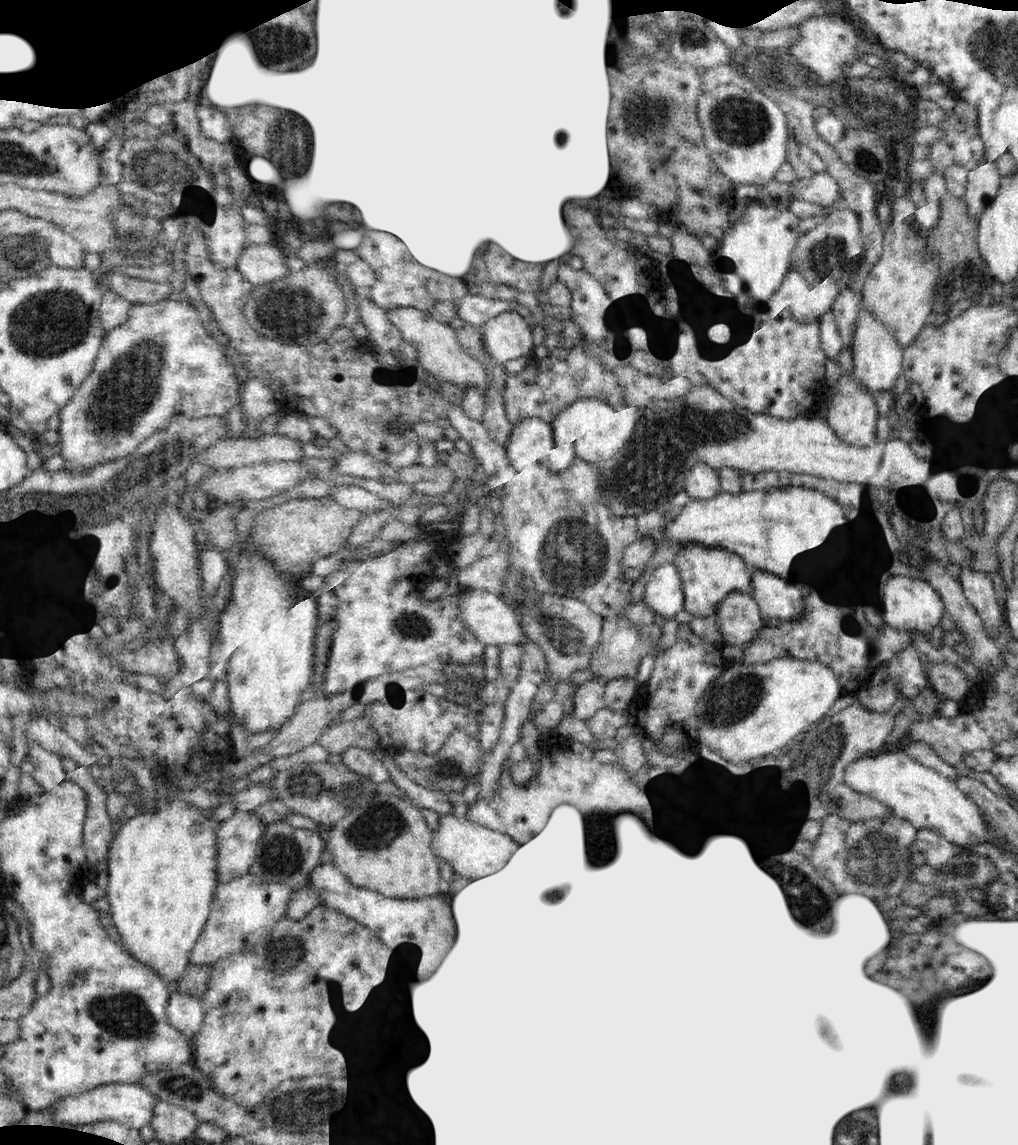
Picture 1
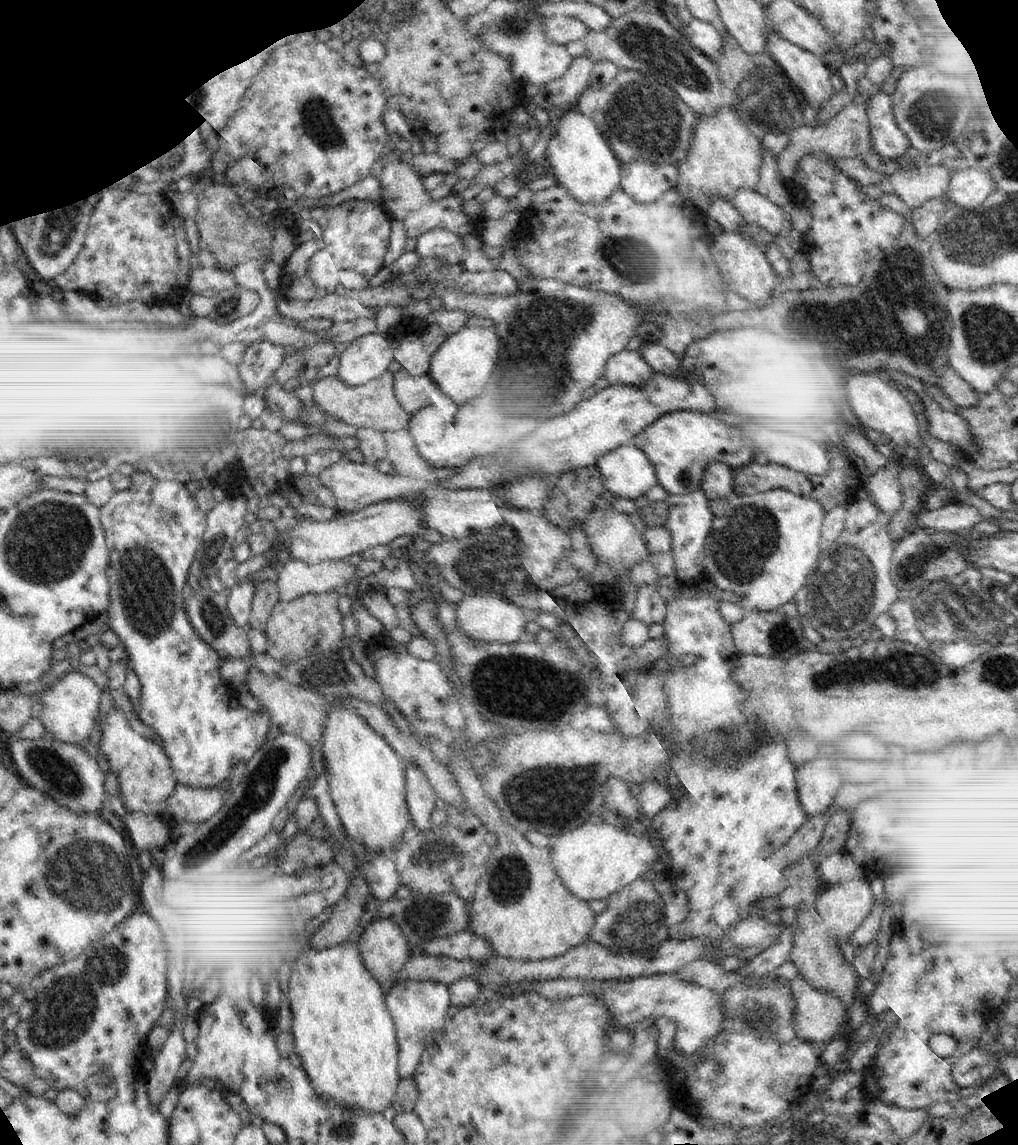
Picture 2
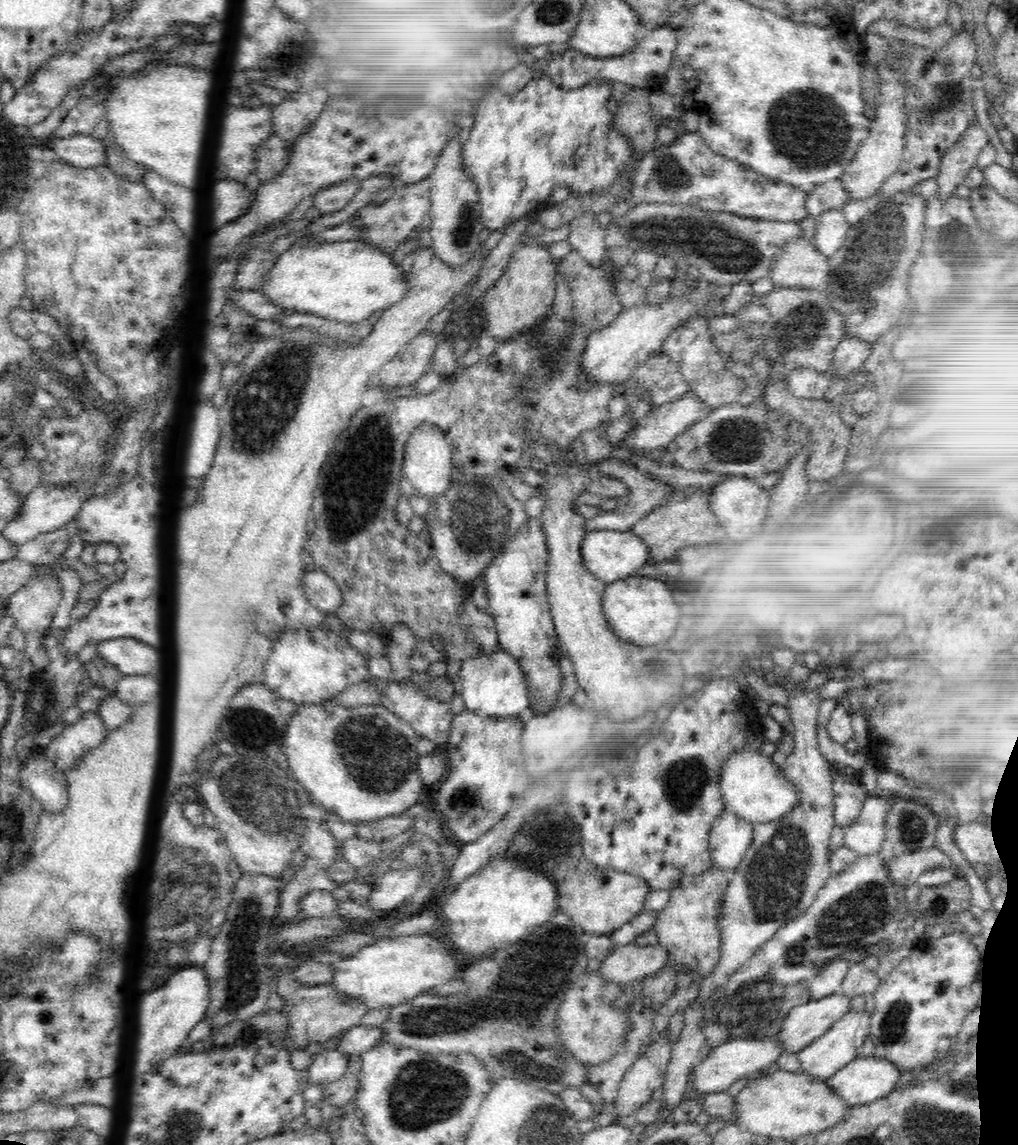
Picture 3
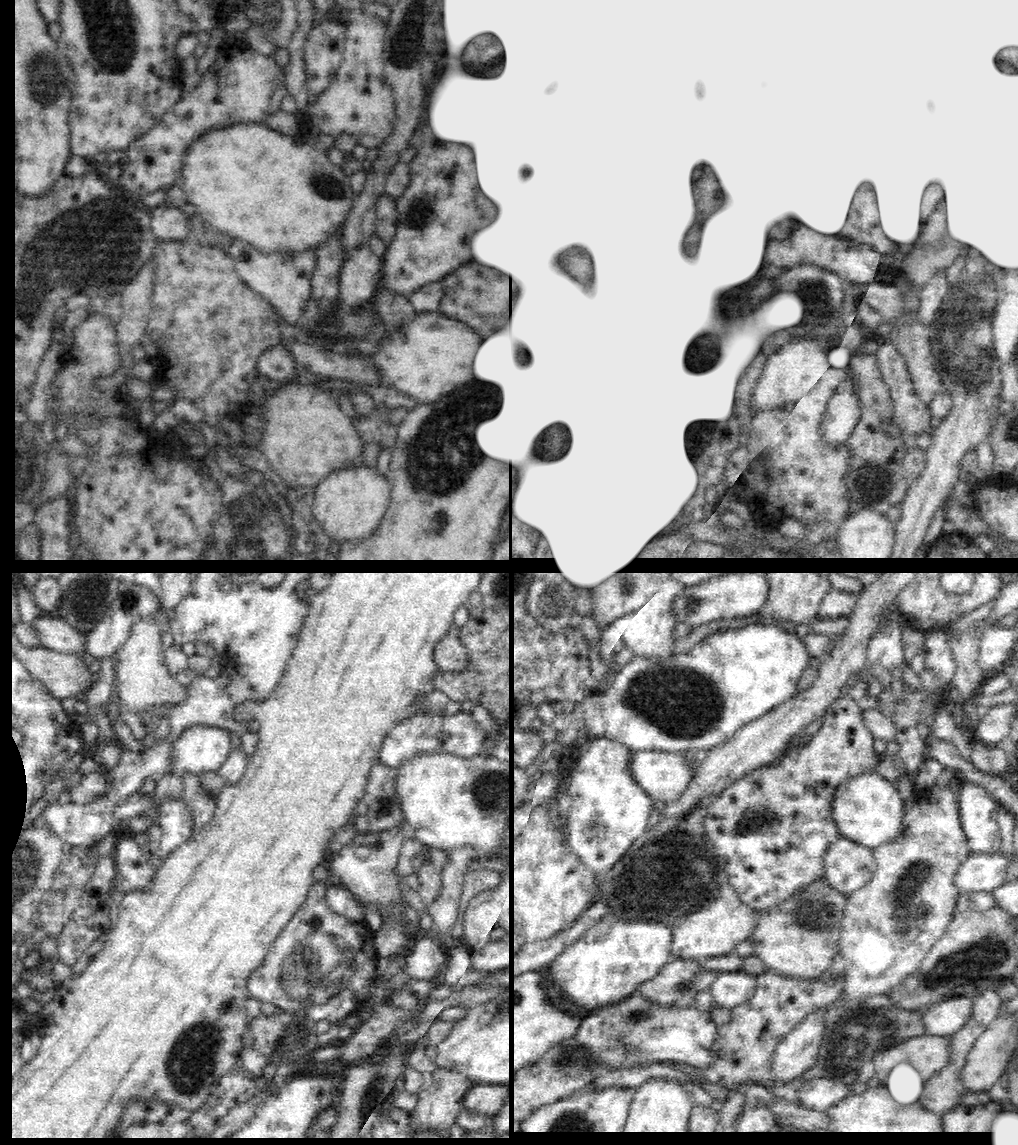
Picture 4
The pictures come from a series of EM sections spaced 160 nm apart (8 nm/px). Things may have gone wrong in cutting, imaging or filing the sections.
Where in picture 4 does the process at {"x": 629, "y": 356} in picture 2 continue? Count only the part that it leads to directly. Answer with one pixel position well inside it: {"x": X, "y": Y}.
{"x": 660, "y": 776}

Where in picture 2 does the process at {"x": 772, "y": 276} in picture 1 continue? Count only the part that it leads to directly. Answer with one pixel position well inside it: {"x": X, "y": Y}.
{"x": 578, "y": 154}

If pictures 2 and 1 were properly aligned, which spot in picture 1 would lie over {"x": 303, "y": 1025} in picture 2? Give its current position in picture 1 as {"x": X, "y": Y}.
{"x": 113, "y": 894}

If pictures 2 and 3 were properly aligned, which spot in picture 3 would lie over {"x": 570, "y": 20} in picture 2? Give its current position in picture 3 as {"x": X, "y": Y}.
{"x": 911, "y": 861}

